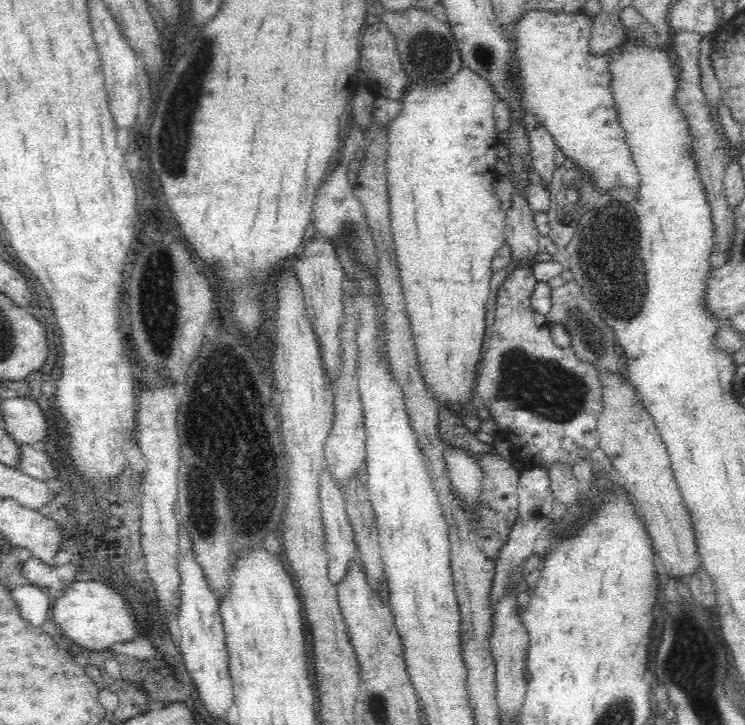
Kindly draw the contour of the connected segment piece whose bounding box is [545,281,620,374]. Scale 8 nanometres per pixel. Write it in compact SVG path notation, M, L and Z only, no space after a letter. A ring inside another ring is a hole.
M576 281L566 282L564 286L552 289L550 292L552 309L545 316L547 323L562 323L571 337L570 346L574 349L576 357L580 361L586 361L596 370L608 369L613 374L618 374L619 347L615 340L615 334L612 327L608 326L604 319L600 317L600 313L583 295L581 287Z

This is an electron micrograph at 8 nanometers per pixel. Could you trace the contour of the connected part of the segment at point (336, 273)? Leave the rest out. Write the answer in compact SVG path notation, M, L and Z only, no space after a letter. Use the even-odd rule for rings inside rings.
M314 234L305 239L300 252L294 258L294 270L298 281L302 285L302 294L305 299L308 318L312 323L312 329L316 333L316 339L320 343L320 355L324 361L324 368L333 379L338 378L340 339L339 330L344 312L344 277L336 248L332 240Z

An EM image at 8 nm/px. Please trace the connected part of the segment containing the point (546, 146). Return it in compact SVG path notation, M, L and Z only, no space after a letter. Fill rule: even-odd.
M537 124L533 131L529 132L530 155L532 155L532 166L536 173L544 181L544 188L550 192L549 184L556 166L554 165L554 151L557 150L556 143L552 140L552 134L548 133L544 125Z

